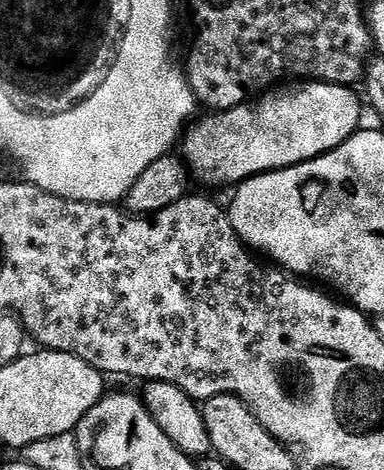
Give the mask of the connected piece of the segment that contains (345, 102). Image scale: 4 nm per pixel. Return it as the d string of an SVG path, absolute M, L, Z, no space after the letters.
M302 81L297 85L282 85L277 89L267 90L227 111L207 114L207 119L199 118L191 122L185 132L184 162L197 182L199 179L202 183L222 187L225 183L237 185L253 175L264 175L267 171L283 171L286 167L307 163L309 159L314 159L317 155L327 155L329 151L352 138L355 131L359 130L358 121L363 104L360 99L358 103L354 93L351 88L341 87L338 83Z

